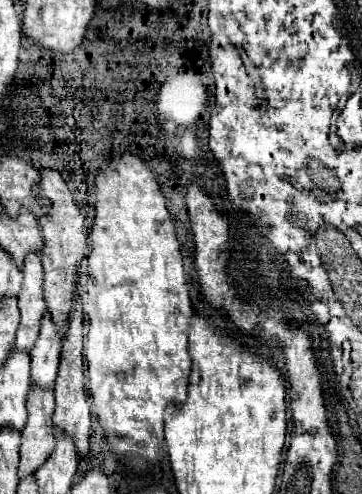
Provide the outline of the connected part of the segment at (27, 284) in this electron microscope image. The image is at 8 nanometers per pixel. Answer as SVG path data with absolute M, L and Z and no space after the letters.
M27 254L23 262L23 288L19 292L19 312L21 322L17 330L15 346L19 350L31 350L39 336L41 318L45 314L43 300L43 266L39 262L39 254Z

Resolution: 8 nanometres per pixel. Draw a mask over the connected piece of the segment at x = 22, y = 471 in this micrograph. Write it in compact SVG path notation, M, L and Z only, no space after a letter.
M31 384L31 394L27 394L27 424L21 430L21 466L19 466L19 478L27 476L27 474L35 474L35 470L49 458L53 446L55 446L55 438L51 434L53 430L53 408L55 408L55 398L53 398L53 390L51 388L41 388Z

